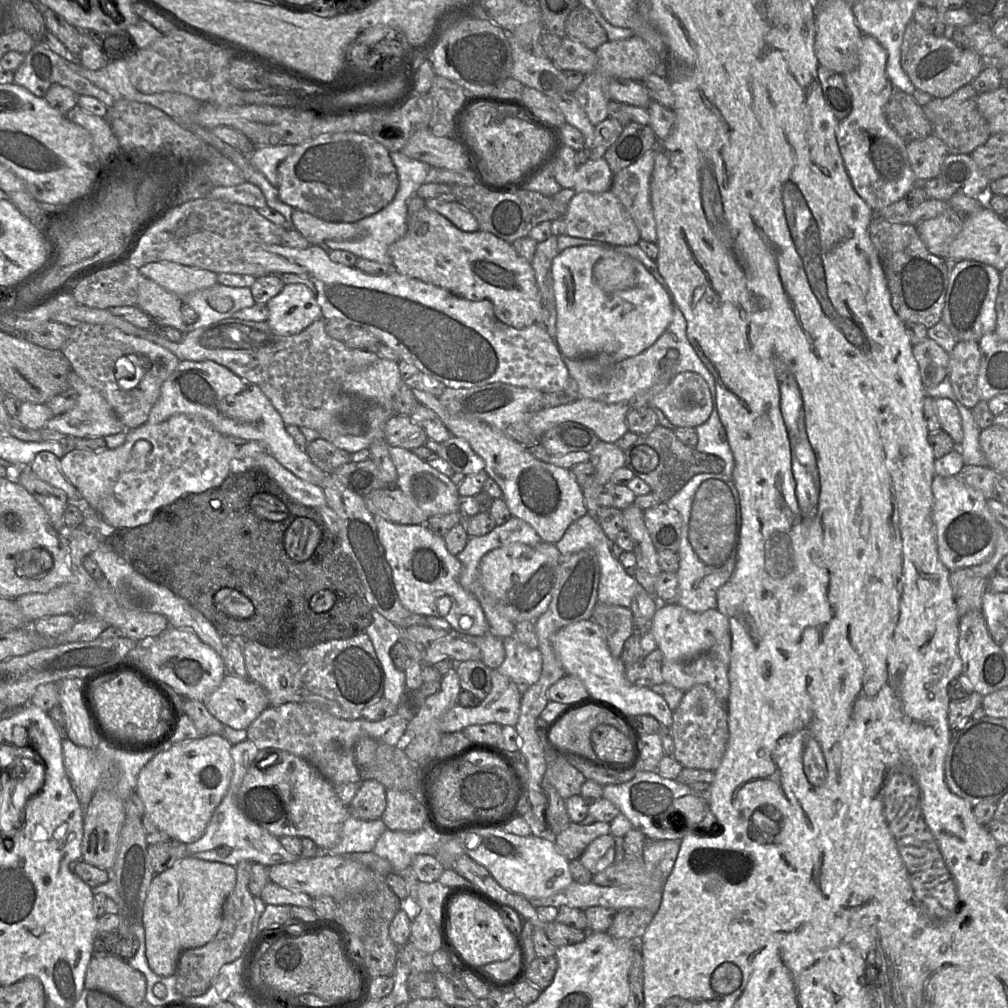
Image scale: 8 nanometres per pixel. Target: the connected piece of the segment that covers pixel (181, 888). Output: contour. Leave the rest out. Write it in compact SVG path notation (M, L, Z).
M191 855L178 860L171 868L155 874L144 903L142 924L145 930L146 957L149 967L161 977L172 976L180 955L187 949L198 948L212 941L222 925L223 906L237 881L236 867L206 861Z

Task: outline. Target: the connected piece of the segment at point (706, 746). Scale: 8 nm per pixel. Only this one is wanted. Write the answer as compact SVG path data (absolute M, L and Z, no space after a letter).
M697 684L684 692L679 706L673 711L672 718L672 756L683 768L715 771L721 763L729 738L726 703L722 702L707 685Z

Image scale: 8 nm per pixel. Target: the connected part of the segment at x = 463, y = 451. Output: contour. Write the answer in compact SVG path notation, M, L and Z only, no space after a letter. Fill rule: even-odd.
M452 435L440 443L437 453L456 473L465 476L477 474L484 470L485 463L470 445L462 438Z

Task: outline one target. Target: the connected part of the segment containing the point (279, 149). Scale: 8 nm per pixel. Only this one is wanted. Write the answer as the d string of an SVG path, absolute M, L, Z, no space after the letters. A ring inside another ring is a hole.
M293 145L257 146L249 156L250 163L260 172L269 183L278 187L278 166L289 157L295 149Z

